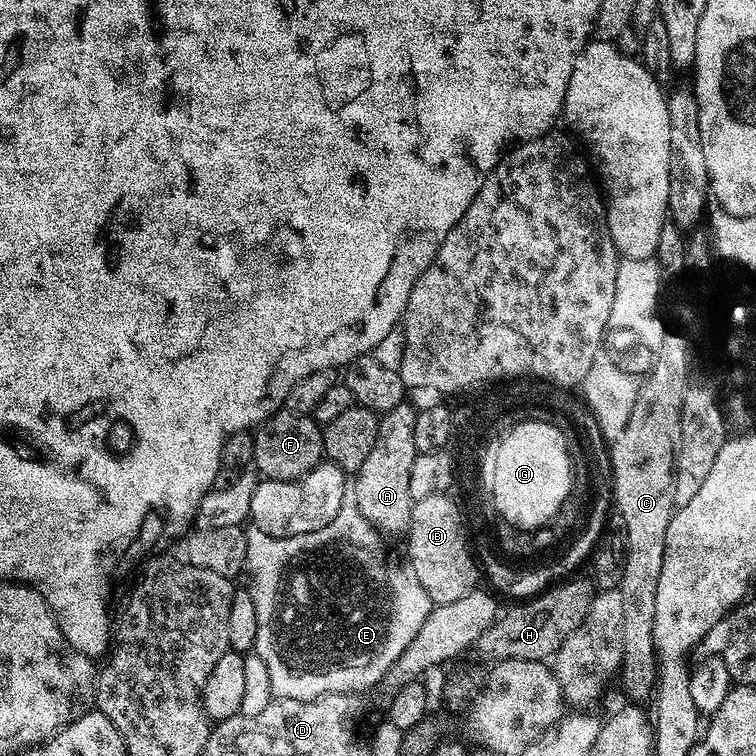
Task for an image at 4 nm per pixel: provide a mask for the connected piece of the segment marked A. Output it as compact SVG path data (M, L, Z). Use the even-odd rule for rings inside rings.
M405 402L394 406L394 410L380 416L378 438L374 442L374 450L366 457L362 470L355 473L356 480L356 511L368 519L369 524L377 533L385 532L388 536L403 537L412 524L413 498L410 494L410 470L416 457L414 442L414 422L417 409Z

